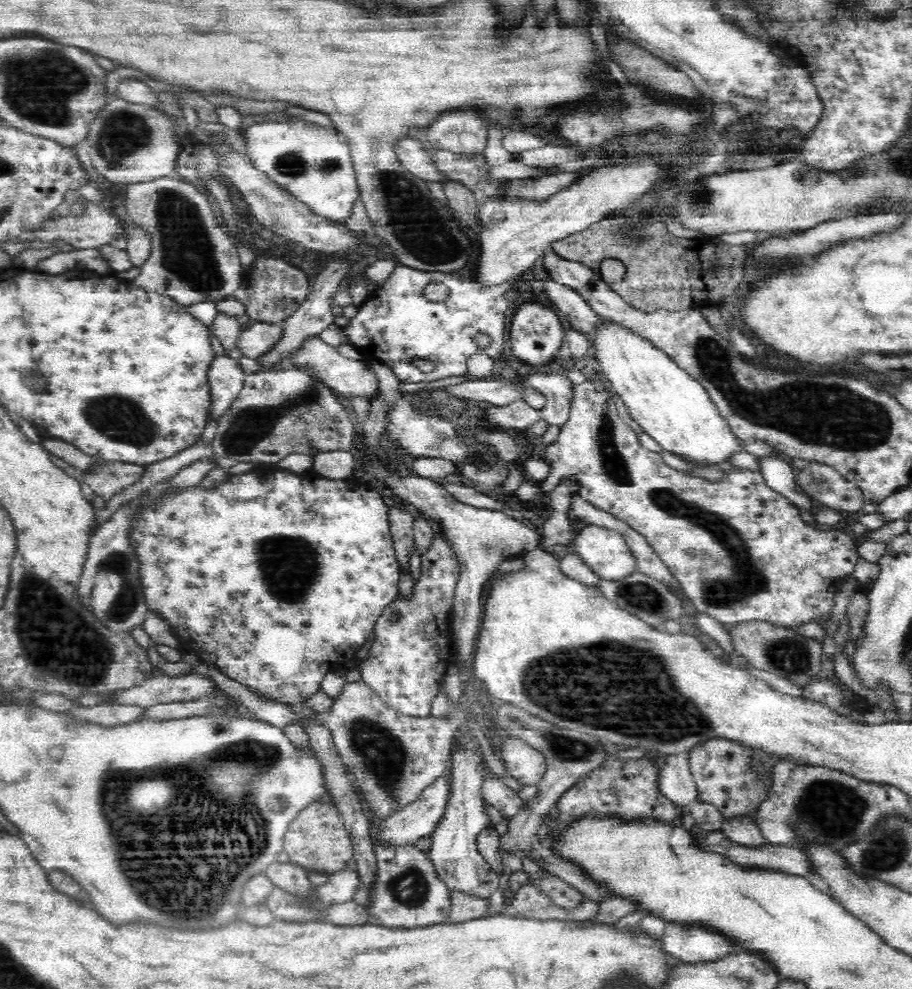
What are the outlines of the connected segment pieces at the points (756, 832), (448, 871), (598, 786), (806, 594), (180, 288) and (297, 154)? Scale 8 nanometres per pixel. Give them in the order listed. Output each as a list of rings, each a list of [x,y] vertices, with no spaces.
[[[753,815],[723,816],[720,828],[730,840],[738,844],[758,848],[766,843],[765,836],[755,823]]]
[[[466,747],[463,753],[458,753],[451,757],[452,771],[448,778],[448,800],[446,800],[442,818],[436,823],[430,835],[432,845],[430,849],[427,850],[426,855],[428,855],[428,860],[432,862],[436,876],[448,887],[448,890],[463,890],[468,894],[486,898],[500,888],[500,884],[498,883],[500,880],[498,879],[498,875],[490,868],[490,865],[486,863],[484,857],[479,853],[477,847],[479,834],[486,829],[489,817],[484,813],[484,809],[481,806],[483,799],[480,794],[482,771],[480,771],[481,768],[479,768],[478,755],[472,752],[474,752],[474,749]]]
[[[600,739],[604,747],[605,759],[591,772],[583,774],[568,787],[557,802],[562,817],[576,818],[589,812],[590,814],[619,814],[625,818],[634,816],[652,816],[660,820],[679,820],[680,811],[665,794],[660,793],[658,780],[660,768],[655,766],[654,759],[641,757],[620,760],[620,752],[626,747]]]
[[[588,379],[582,384],[575,386],[574,398],[571,402],[571,416],[568,417],[568,422],[561,426],[560,434],[553,441],[546,442],[545,458],[552,466],[552,469],[550,476],[542,481],[541,488],[539,488],[535,499],[540,502],[540,495],[548,495],[554,491],[561,479],[572,479],[580,488],[579,496],[585,504],[605,512],[605,514],[610,514],[619,522],[626,524],[635,532],[646,537],[653,550],[660,556],[663,564],[666,564],[670,572],[680,581],[690,602],[695,606],[696,612],[702,612],[706,616],[711,616],[718,623],[724,625],[726,631],[732,630],[736,626],[742,626],[742,624],[752,624],[752,622],[766,622],[775,628],[786,628],[794,631],[796,626],[817,622],[821,618],[830,616],[835,605],[835,596],[842,583],[842,577],[845,575],[850,576],[855,571],[855,565],[859,558],[856,550],[857,544],[853,542],[852,538],[837,529],[818,530],[813,525],[805,523],[799,514],[798,508],[795,508],[793,503],[788,501],[788,498],[766,486],[760,471],[756,472],[749,468],[734,466],[734,468],[722,470],[722,478],[720,480],[709,480],[689,474],[688,471],[671,468],[659,452],[653,452],[642,446],[636,432],[632,431],[620,419],[611,395],[612,393],[605,389],[600,381]]]
[[[176,176],[158,177],[145,183],[127,186],[122,203],[126,210],[126,221],[131,229],[144,231],[150,241],[150,256],[139,268],[140,274],[132,279],[132,282],[127,282],[128,284],[146,292],[170,297],[184,307],[230,298],[232,292],[241,287],[245,274],[236,251],[237,244],[215,215],[214,205],[206,192]]]
[[[282,120],[282,122],[266,122],[256,126],[246,126],[250,130],[242,130],[251,164],[262,171],[276,184],[290,191],[302,202],[306,203],[316,214],[325,216],[337,223],[344,223],[353,211],[355,202],[361,194],[357,183],[354,162],[348,143],[334,128],[323,127],[306,120]]]

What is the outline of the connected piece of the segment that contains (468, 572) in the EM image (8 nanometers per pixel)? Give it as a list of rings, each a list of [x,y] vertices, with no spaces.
[[[363,461],[357,463],[355,478],[369,483],[376,478],[380,482],[384,480],[386,485],[393,490],[402,502],[415,506],[421,513],[422,518],[428,522],[436,522],[439,532],[437,533],[448,543],[453,553],[454,561],[458,567],[458,580],[454,588],[453,610],[452,610],[452,631],[457,646],[458,657],[466,664],[471,663],[474,644],[482,623],[482,604],[480,594],[484,582],[491,576],[496,568],[503,562],[516,558],[523,558],[528,552],[540,549],[539,545],[543,540],[542,533],[532,530],[524,522],[516,520],[510,514],[504,514],[500,510],[485,510],[484,508],[473,508],[458,502],[448,493],[440,479],[424,479],[418,476],[409,476],[404,479],[391,475],[383,466],[372,461],[371,469],[363,468]]]

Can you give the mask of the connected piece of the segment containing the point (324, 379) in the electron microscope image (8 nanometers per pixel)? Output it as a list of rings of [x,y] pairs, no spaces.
[[[311,335],[310,338],[306,338],[300,344],[300,348],[292,353],[288,358],[288,369],[294,367],[298,371],[308,373],[310,377],[318,379],[322,385],[329,389],[336,390],[337,393],[350,396],[359,396],[365,398],[374,394],[376,390],[376,378],[374,373],[366,371],[364,362],[362,360],[357,361],[343,357],[338,353],[336,347],[330,346],[323,335]]]

